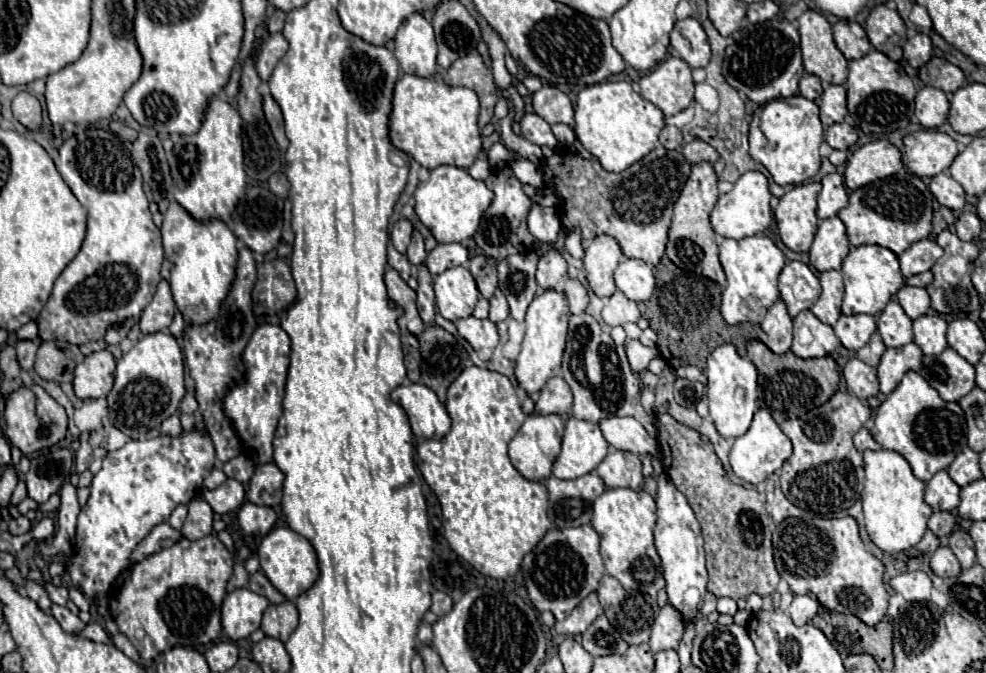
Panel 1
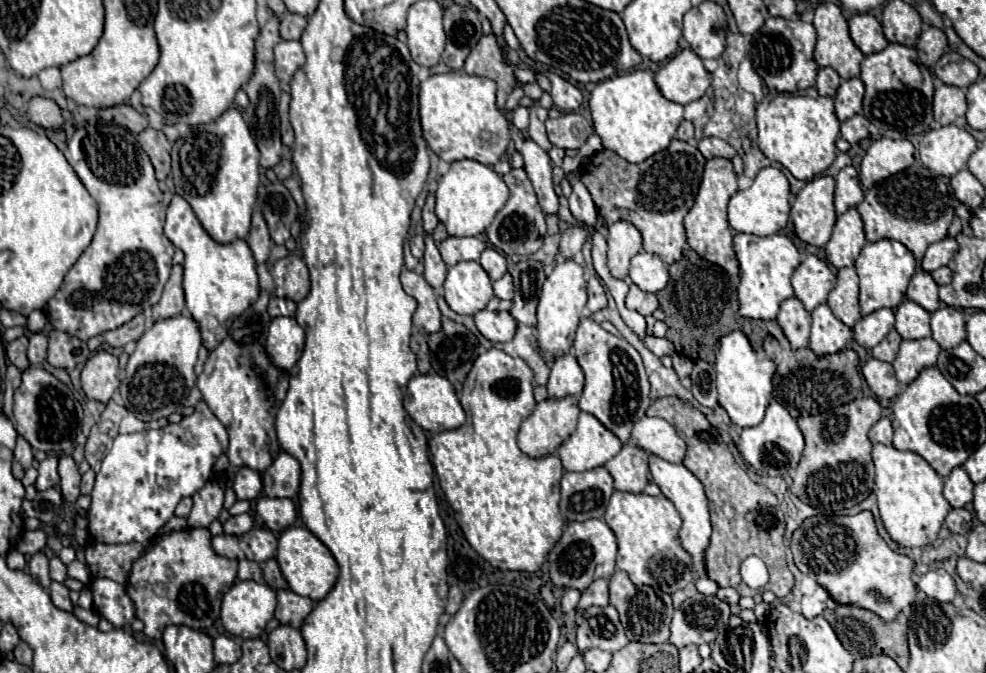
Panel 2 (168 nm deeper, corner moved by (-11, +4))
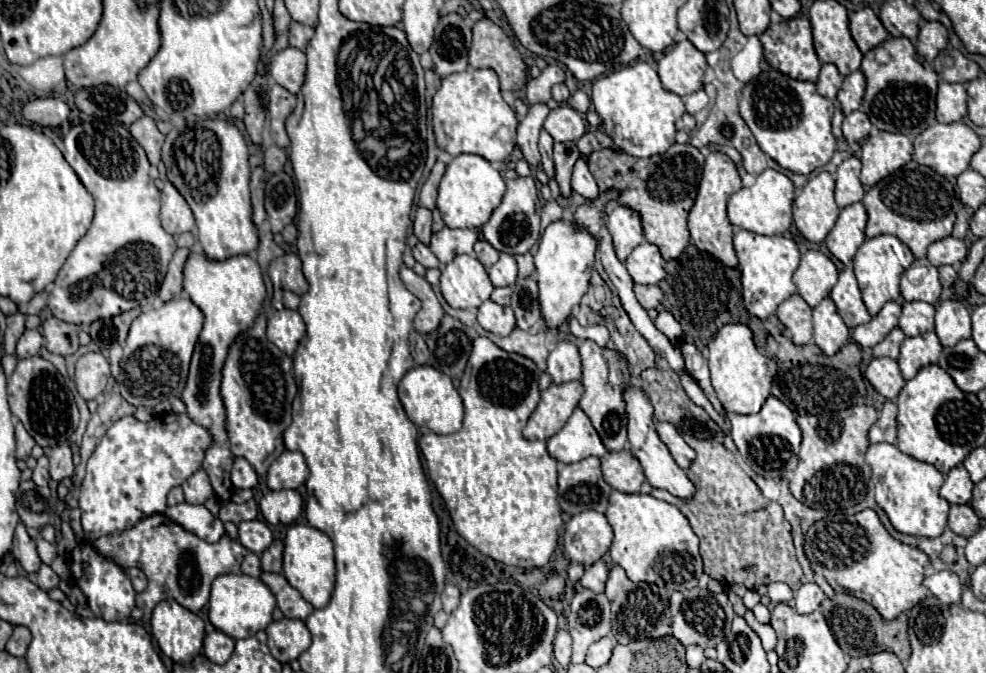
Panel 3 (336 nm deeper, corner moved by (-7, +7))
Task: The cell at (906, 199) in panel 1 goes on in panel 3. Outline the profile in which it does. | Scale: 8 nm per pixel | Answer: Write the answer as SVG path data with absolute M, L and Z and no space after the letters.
M910 161L866 191L862 199L868 211L866 237L876 237L882 233L896 235L910 247L916 259L922 259L926 257L926 249L930 243L940 241L952 233L956 213L952 211L950 197L952 185L946 177L926 165Z

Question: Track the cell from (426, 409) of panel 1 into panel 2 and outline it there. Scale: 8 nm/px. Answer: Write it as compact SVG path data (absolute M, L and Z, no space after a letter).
M418 374L408 382L408 390L404 396L404 408L412 416L412 420L422 426L426 432L444 432L454 430L466 422L466 414L454 394L452 384L438 374Z

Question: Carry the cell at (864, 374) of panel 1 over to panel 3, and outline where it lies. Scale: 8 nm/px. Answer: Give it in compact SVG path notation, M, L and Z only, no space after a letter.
M890 357L872 359L866 367L866 379L872 383L872 387L884 395L886 399L896 399L900 389L904 387L904 377L900 373L900 367Z

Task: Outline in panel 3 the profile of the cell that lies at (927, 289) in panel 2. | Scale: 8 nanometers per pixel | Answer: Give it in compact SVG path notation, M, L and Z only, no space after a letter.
M916 259L914 265L924 265L928 269L928 273L922 277L922 281L918 285L910 283L906 275L902 275L900 281L900 293L904 301L926 301L926 303L938 303L940 299L940 279L938 279L938 269L928 261L928 259Z

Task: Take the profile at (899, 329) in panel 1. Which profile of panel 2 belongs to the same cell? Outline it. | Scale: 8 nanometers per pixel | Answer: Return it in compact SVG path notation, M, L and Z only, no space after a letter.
M904 300L896 308L896 330L904 340L918 340L930 336L930 314L912 300Z

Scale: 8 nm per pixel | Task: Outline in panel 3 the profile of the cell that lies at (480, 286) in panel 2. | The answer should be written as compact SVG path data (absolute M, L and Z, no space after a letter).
M458 255L442 269L440 289L450 307L474 309L490 297L494 285L476 257Z

